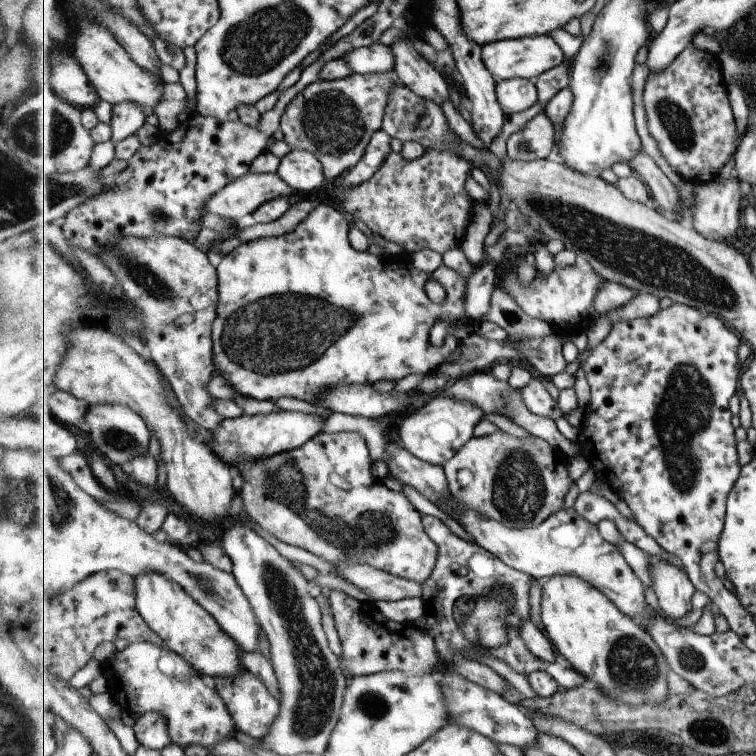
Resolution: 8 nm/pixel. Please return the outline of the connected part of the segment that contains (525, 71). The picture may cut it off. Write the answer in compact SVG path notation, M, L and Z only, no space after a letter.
M547 35L498 40L482 46L482 53L483 62L497 83L512 78L535 80L544 72L563 64L566 59L563 48Z

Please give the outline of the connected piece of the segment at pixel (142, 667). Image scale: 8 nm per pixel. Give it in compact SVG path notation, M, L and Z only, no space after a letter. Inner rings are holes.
M152 642L130 643L122 651L104 663L103 675L111 693L125 710L138 716L157 712L167 718L169 736L176 748L183 750L193 744L215 746L219 742L235 738L238 731L235 718L215 687L207 686L188 660L167 646Z

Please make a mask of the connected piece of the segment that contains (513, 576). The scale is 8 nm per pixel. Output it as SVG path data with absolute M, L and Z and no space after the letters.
M424 514L423 524L431 540L440 548L431 578L421 586L422 599L426 604L426 624L436 638L444 667L473 659L475 652L477 656L492 655L503 659L509 668L523 676L539 671L549 672L566 690L586 684L587 678L581 672L573 670L563 660L552 663L535 656L521 638L519 628L523 621L528 620L531 610L528 593L532 576L505 564L475 541L471 543L459 538L435 516Z

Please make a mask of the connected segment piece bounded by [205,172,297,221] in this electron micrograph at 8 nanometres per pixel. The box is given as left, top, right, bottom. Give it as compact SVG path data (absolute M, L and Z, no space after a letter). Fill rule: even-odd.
M247 173L229 186L219 190L205 206L207 213L217 214L229 220L239 220L242 216L253 214L265 202L287 198L296 193L279 173Z

